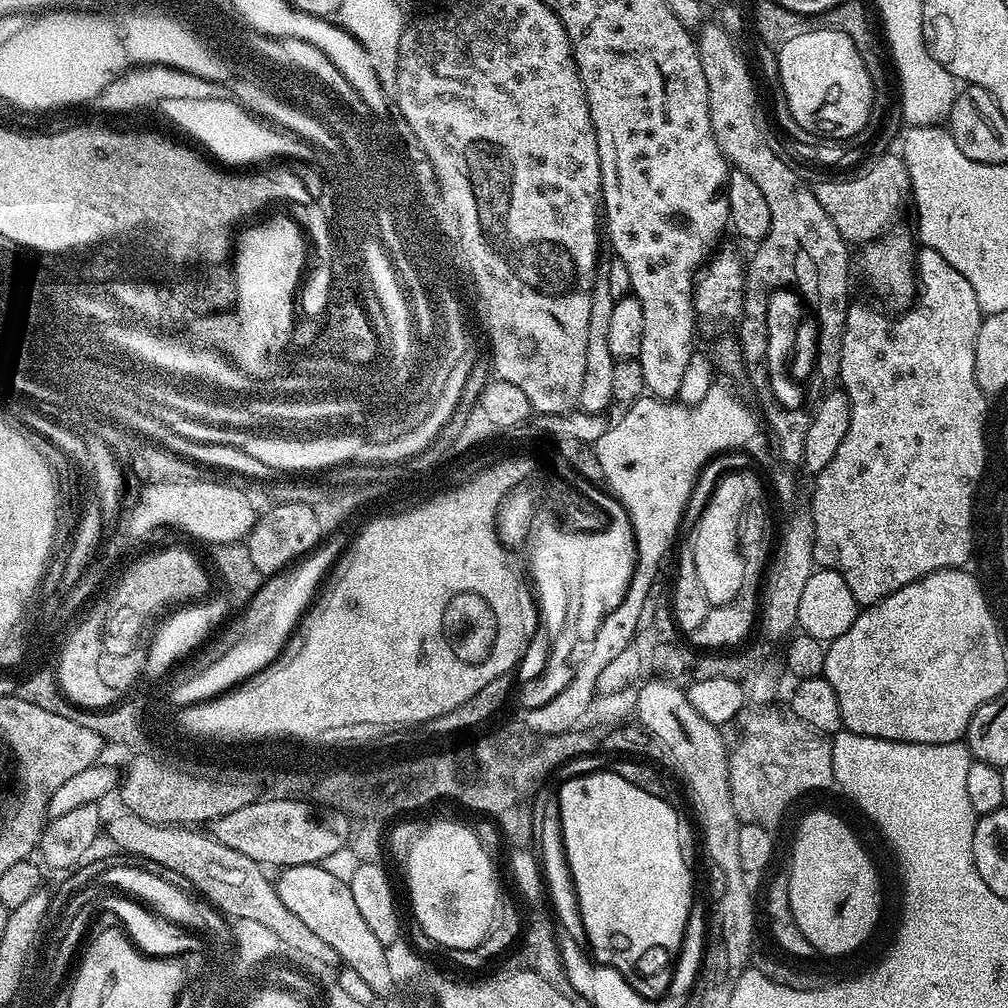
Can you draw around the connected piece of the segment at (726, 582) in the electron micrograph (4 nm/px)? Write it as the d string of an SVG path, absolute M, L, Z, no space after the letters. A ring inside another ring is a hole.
M724 475L710 494L695 531L691 533L690 550L694 554L694 566L698 569L698 578L702 581L702 590L706 590L709 605L730 602L730 598L742 590L744 559L740 556L740 529L747 503L747 486L742 475Z

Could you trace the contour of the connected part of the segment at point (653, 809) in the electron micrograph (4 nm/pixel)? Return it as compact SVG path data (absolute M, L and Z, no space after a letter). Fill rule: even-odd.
M592 772L589 776L576 776L573 780L568 780L561 786L560 792L558 791L558 799L560 802L560 829L564 835L564 857L568 859L568 870L572 874L572 885L576 888L576 902L580 905L580 917L584 923L584 935L586 937L587 947L592 947L591 955L594 957L597 965L603 966L605 964L608 968L613 968L615 975L619 979L626 981L626 983L632 987L632 989L640 996L646 997L647 1000L659 1000L663 996L666 989L670 986L672 981L672 966L676 963L676 957L680 954L680 943L684 941L684 927L688 921L688 915L692 913L692 906L694 903L694 897L692 897L692 872L688 869L688 864L684 861L684 848L680 845L680 816L667 804L667 799L664 796L655 796L650 794L646 790L642 790L638 786L634 786L630 782L626 782L626 778L617 776L615 774L609 774L607 776L604 772Z

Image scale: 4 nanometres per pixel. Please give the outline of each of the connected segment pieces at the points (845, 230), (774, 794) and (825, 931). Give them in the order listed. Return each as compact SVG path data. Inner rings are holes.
M903 155L880 156L865 172L856 172L853 176L840 174L837 180L824 180L815 185L814 191L822 210L830 214L830 222L849 242L867 242L877 240L893 227L904 207L909 207L912 183Z
M745 706L723 729L728 750L730 794L733 795L736 817L745 824L773 826L784 816L784 811L803 792L833 787L836 775L832 765L832 741L827 735L804 724L787 707Z
M808 812L800 820L800 825L796 828L796 841L792 844L792 868L787 869L789 876L790 910L798 922L798 930L810 938L813 949L824 956L844 956L847 952L852 952L855 948L860 948L868 940L868 935L876 928L876 923L880 920L880 880L876 877L876 868L872 865L872 860L868 857L866 849L860 845L860 840L835 816L832 812Z

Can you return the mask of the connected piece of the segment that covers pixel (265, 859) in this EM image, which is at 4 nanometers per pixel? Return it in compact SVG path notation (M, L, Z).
M260 798L255 802L242 806L242 810L234 810L234 814L226 814L212 821L211 835L230 850L238 850L238 854L246 854L246 858L254 858L261 866L277 864L277 869L293 868L303 864L320 864L339 848L345 847L346 840L332 828L327 828L320 820L312 817L312 812L304 808L304 800L274 800Z

